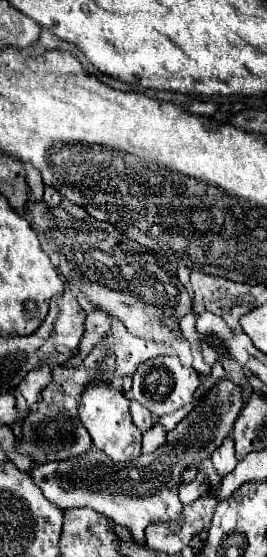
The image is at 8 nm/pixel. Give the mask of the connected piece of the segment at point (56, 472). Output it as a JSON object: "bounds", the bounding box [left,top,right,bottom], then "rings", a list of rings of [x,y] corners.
{"bounds":[27,381,241,539],"rings":[[[221,381],[205,395],[199,407],[195,407],[173,431],[167,433],[165,447],[151,455],[141,455],[139,459],[121,465],[107,459],[107,455],[93,447],[87,455],[81,455],[91,457],[91,461],[53,461],[35,465],[27,473],[53,505],[61,509],[91,507],[93,511],[113,519],[117,525],[129,527],[137,539],[143,539],[143,529],[149,523],[179,519],[179,511],[183,507],[177,499],[181,473],[189,467],[201,467],[201,461],[207,459],[219,443],[223,443],[223,439],[231,433],[241,407],[241,389],[231,381]]]}

